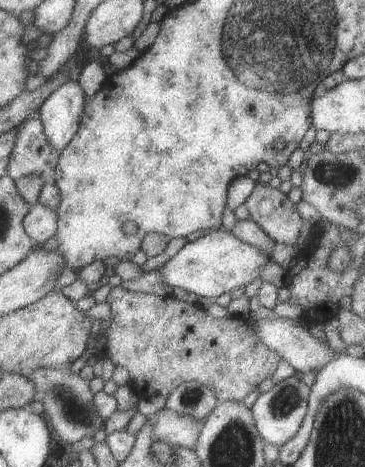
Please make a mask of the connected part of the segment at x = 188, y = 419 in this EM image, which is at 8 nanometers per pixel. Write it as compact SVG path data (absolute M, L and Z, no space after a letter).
M168 407L149 417L149 420L154 423L155 437L194 450L208 419L198 420L191 414L176 412Z

